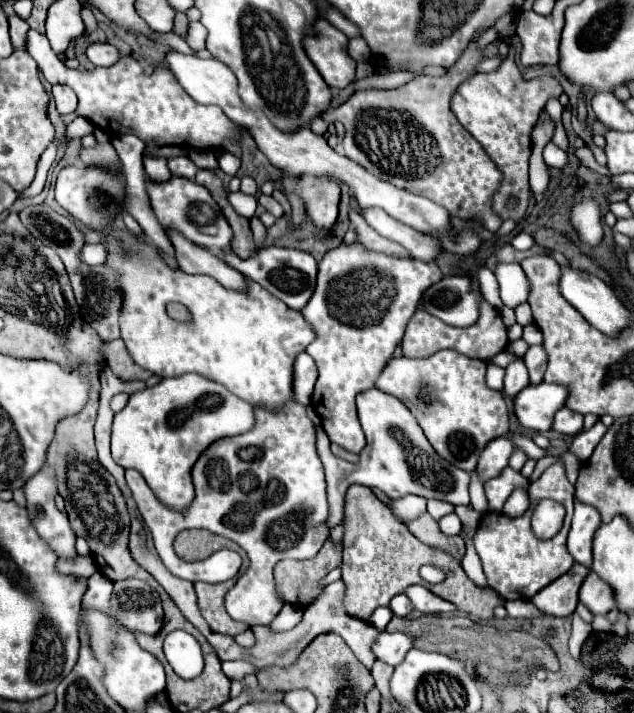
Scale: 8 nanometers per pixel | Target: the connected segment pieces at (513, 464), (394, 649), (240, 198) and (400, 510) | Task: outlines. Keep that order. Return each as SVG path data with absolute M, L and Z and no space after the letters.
M515 447L515 451L511 453L511 457L509 457L509 467L511 469L515 469L515 471L521 471L521 467L525 465L525 461L527 461L529 457L527 457L527 453L525 451L521 451L519 447Z
M381 631L371 645L371 651L375 653L375 657L379 661L387 661L389 665L397 665L397 663L401 663L401 659L405 659L407 651L413 647L411 641L413 639L405 633Z
M227 193L227 199L229 199L231 207L233 207L239 215L243 215L243 217L247 217L247 219L251 219L251 217L255 215L257 197L243 195L243 193Z
M405 495L405 497L399 497L399 499L393 499L389 503L385 503L393 515L397 515L399 521L403 523L409 523L413 519L417 519L423 511L425 511L425 499L423 497L417 497L417 495Z

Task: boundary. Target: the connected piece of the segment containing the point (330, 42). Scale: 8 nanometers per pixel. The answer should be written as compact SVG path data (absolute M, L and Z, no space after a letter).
M317 19L313 29L315 35L303 41L307 57L329 87L347 87L355 81L355 61L347 55L347 37L325 19Z

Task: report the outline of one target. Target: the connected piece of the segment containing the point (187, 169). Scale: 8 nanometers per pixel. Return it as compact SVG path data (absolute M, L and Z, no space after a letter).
M177 155L177 157L169 157L169 171L173 175L181 175L181 177L187 177L187 179L193 179L195 173L197 173L197 167L195 163L187 157L187 155Z

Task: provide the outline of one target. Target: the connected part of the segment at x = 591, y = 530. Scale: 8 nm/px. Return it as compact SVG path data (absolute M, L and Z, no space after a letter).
M575 501L575 515L571 523L571 531L567 537L567 551L575 563L591 567L591 543L593 535L601 525L601 517L593 507L585 507Z

